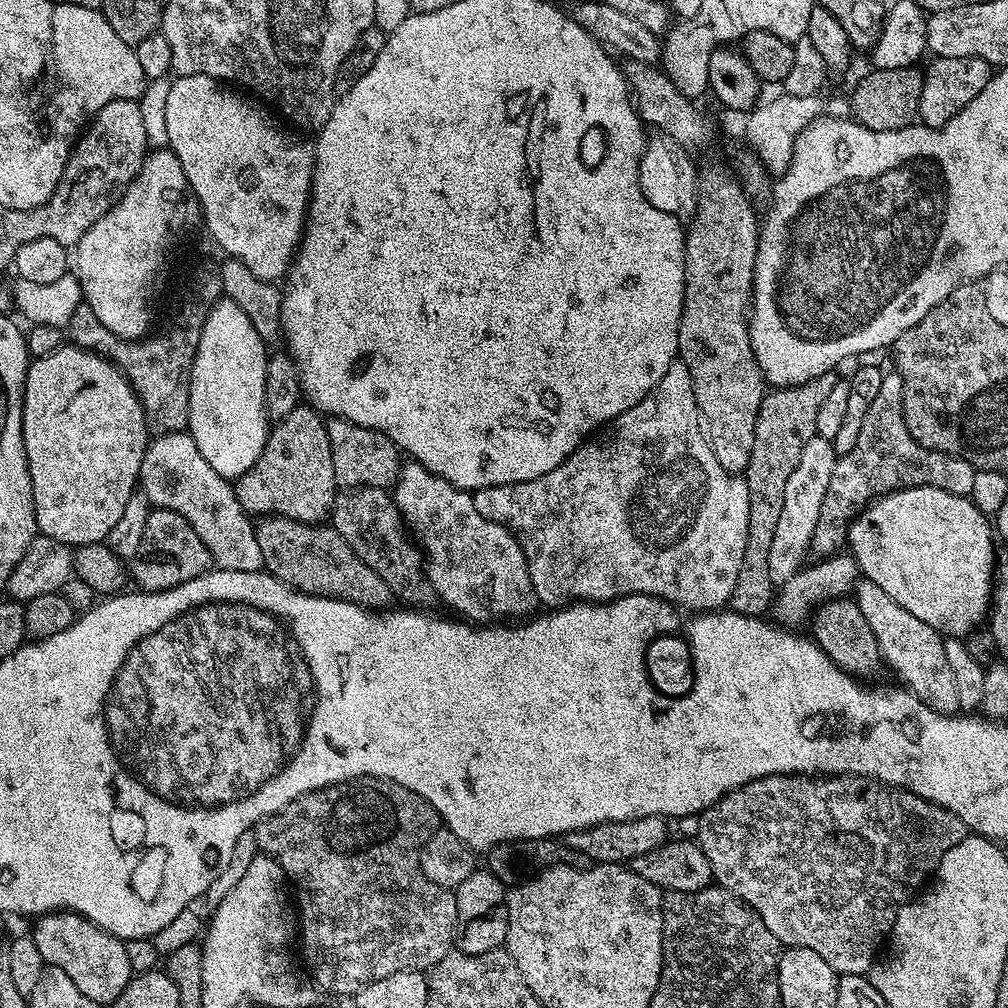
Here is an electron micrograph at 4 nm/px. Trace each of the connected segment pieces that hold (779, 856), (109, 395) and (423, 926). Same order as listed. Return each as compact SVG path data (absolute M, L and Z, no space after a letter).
M819 774L763 776L754 782L743 784L740 788L733 788L717 804L701 812L698 823L700 829L697 830L695 839L710 862L713 881L719 887L734 893L740 900L745 900L760 915L762 922L766 922L766 930L770 930L770 934L774 934L774 938L781 945L814 950L814 954L826 958L826 962L830 962L832 969L840 976L864 976L872 969L882 945L892 935L894 918L898 910L913 899L921 885L935 873L938 862L942 862L942 854L946 854L950 846L958 846L958 842L962 842L966 834L963 822L953 812L939 808L938 805L912 792L890 788L866 776L821 776Z
M71 342L65 343L58 350L54 350L54 354L35 357L29 363L26 382L24 383L22 438L26 450L26 462L30 470L30 486L34 494L37 533L54 538L54 542L62 542L69 546L99 544L107 541L110 529L118 522L122 510L126 510L126 502L130 502L130 498L137 491L140 471L142 470L142 458L146 454L150 439L150 429L144 417L140 399L136 396L132 384L125 378L124 373L116 365L110 363L106 357L100 356L96 352L88 352L84 348L77 348Z
M366 776L359 780L345 780L342 784L332 784L329 788L304 792L280 812L267 816L265 820L255 825L259 851L278 861L285 877L290 881L291 887L292 884L296 887L294 900L298 905L298 932L301 937L304 935L304 964L308 967L309 973L307 972L307 975L321 989L323 989L322 987L329 988L330 991L337 992L340 996L351 997L362 986L366 986L378 978L386 978L386 974L398 974L398 970L410 970L411 968L428 970L448 955L454 944L457 925L456 894L455 891L430 882L430 878L426 878L426 874L422 874L420 869L420 850L424 847L424 843L432 837L433 832L441 827L441 824L440 815L436 813L434 806L418 794L406 790L406 786L398 786L388 780L378 780L374 776Z

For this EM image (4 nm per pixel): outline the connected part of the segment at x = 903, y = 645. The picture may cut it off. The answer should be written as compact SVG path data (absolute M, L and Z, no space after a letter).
M861 579L854 589L854 599L870 630L874 630L883 663L887 667L889 664L905 680L901 681L908 691L913 692L935 712L959 713L961 706L958 702L958 689L954 674L946 662L945 637L926 626L926 622L914 618L910 610L902 610L902 606L898 606L898 602L894 602L894 598L890 598L882 586L874 586L874 582Z

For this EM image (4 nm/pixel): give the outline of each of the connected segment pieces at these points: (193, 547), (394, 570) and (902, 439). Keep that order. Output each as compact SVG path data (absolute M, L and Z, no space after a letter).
M152 508L148 513L146 534L142 534L142 542L138 546L138 556L130 564L130 576L135 587L146 592L170 590L182 582L190 582L213 567L212 555L206 546L202 546L202 538L194 534L194 526L182 518L182 514L174 514L174 510Z
M354 488L341 491L332 504L330 524L338 530L338 534L342 534L342 538L346 538L354 554L358 554L358 558L362 558L362 562L366 562L366 566L370 566L370 570L374 570L374 574L378 574L378 578L382 578L382 582L386 582L386 586L390 586L399 599L401 596L409 600L404 602L412 606L428 606L424 604L434 600L432 583L424 574L422 553L406 535L396 502L385 489Z
M894 370L885 371L882 387L870 410L866 410L866 419L862 422L858 442L854 442L854 450L839 457L834 474L830 474L830 486L826 486L826 498L822 498L822 514L818 514L811 551L815 555L817 552L820 558L839 553L845 547L849 524L862 506L878 496L898 492L902 488L930 486L950 494L971 497L976 472L977 468L960 456L924 448L912 437L904 421L902 378Z

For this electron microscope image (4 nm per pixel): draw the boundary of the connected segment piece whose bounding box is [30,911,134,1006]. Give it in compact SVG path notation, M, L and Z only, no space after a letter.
M50 912L39 917L30 929L34 946L38 946L38 954L42 954L45 965L57 968L70 977L70 982L101 1006L111 1006L122 994L134 973L126 954L125 941L108 932L103 932L94 922L76 912Z

